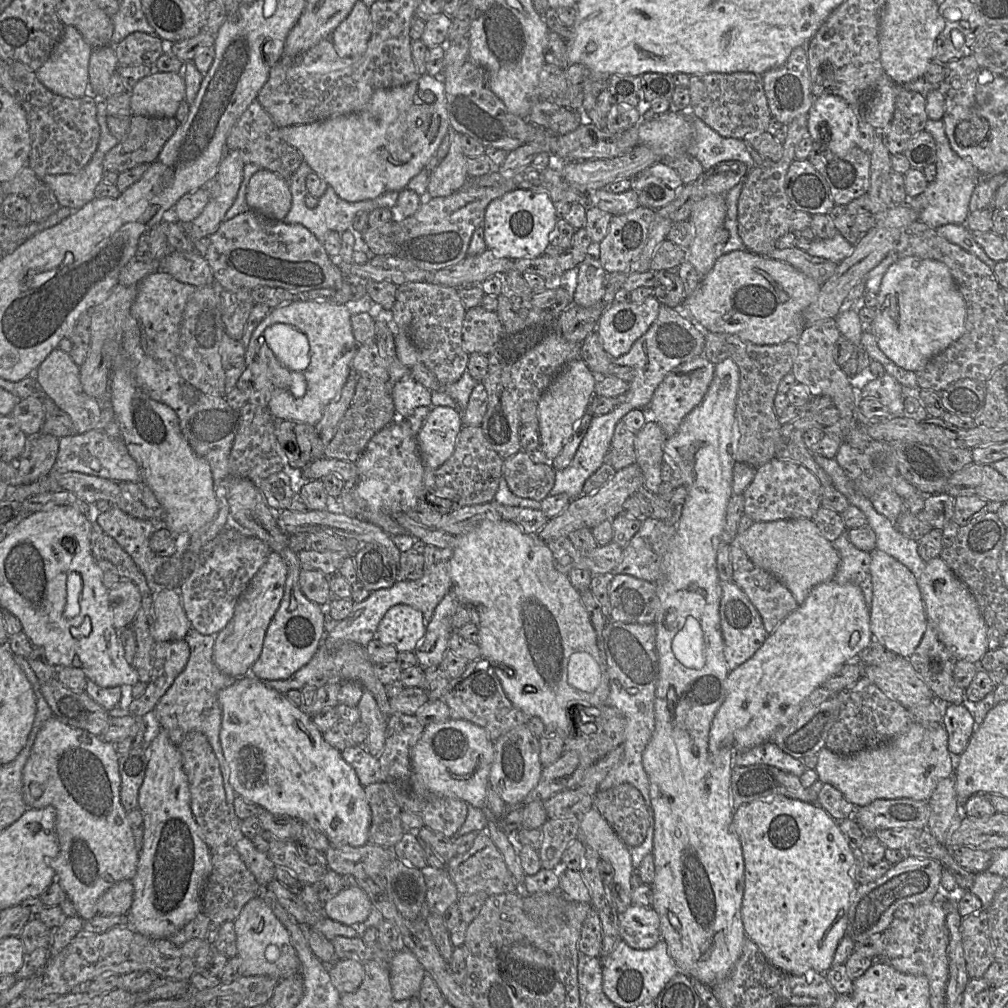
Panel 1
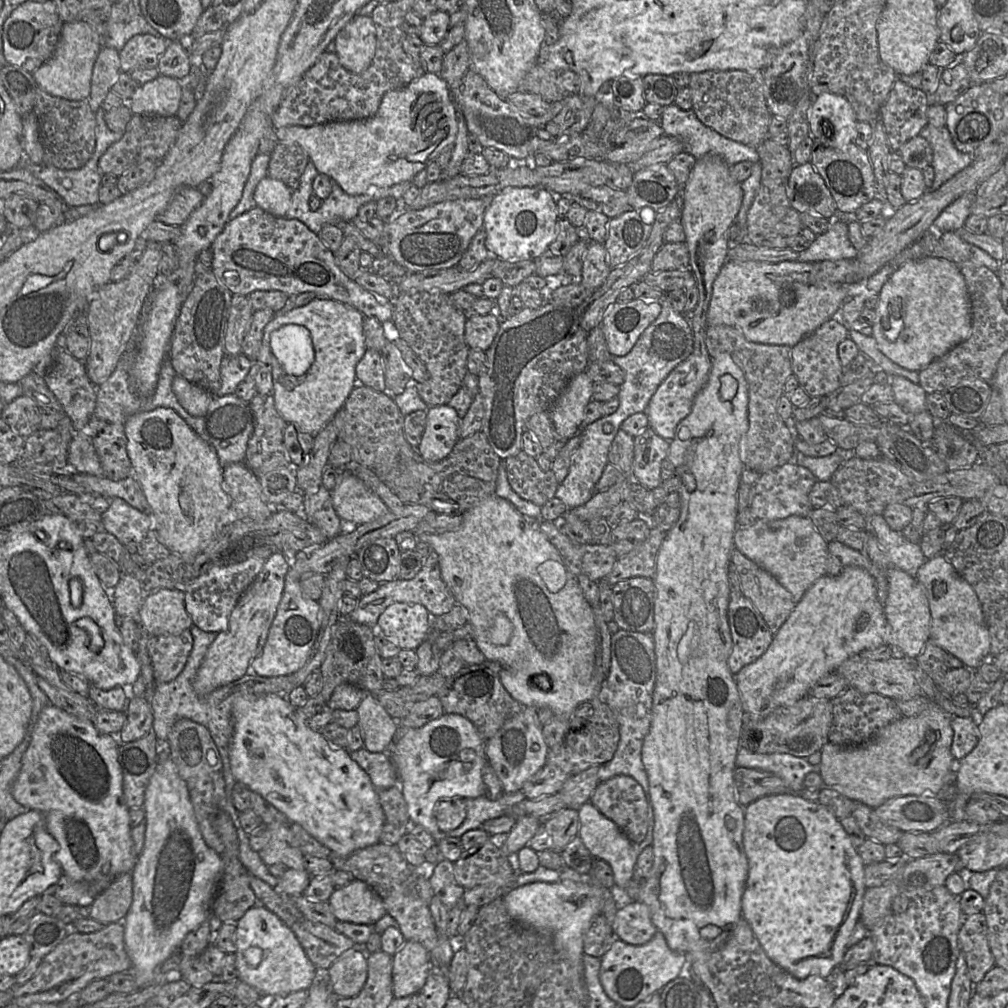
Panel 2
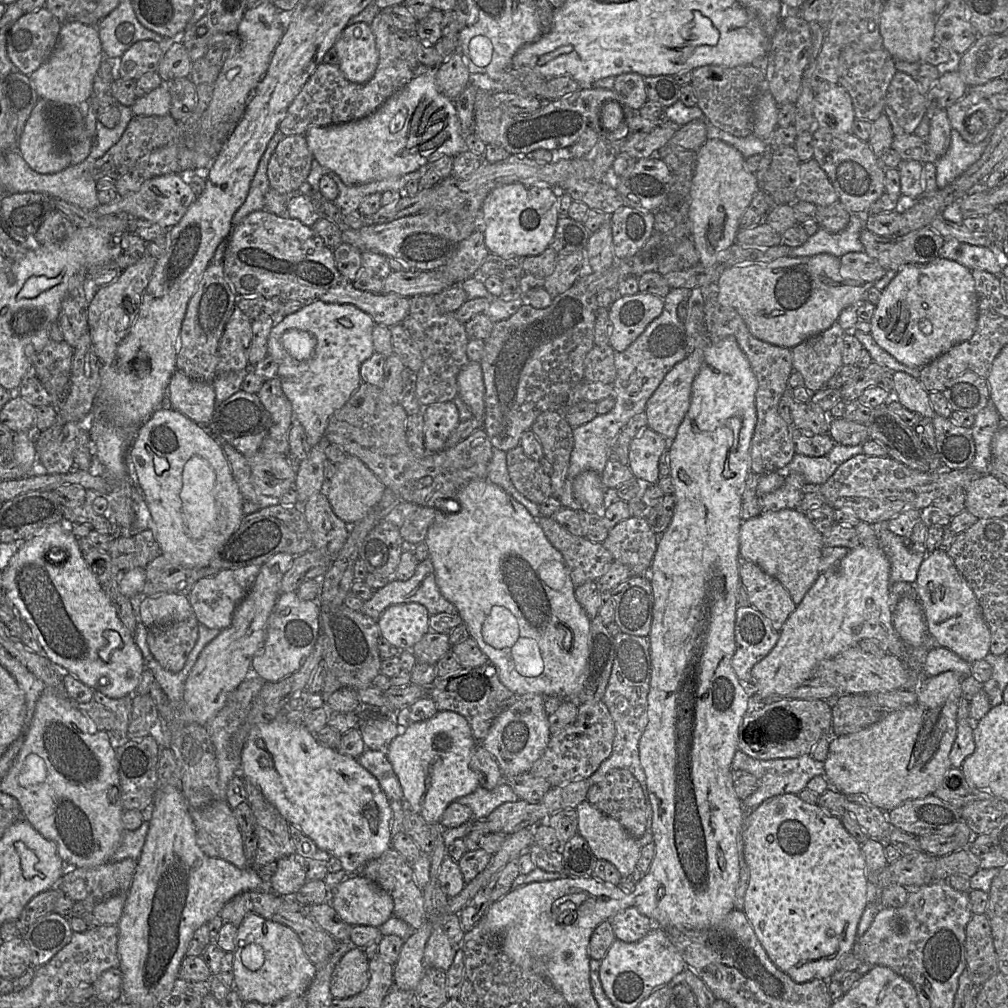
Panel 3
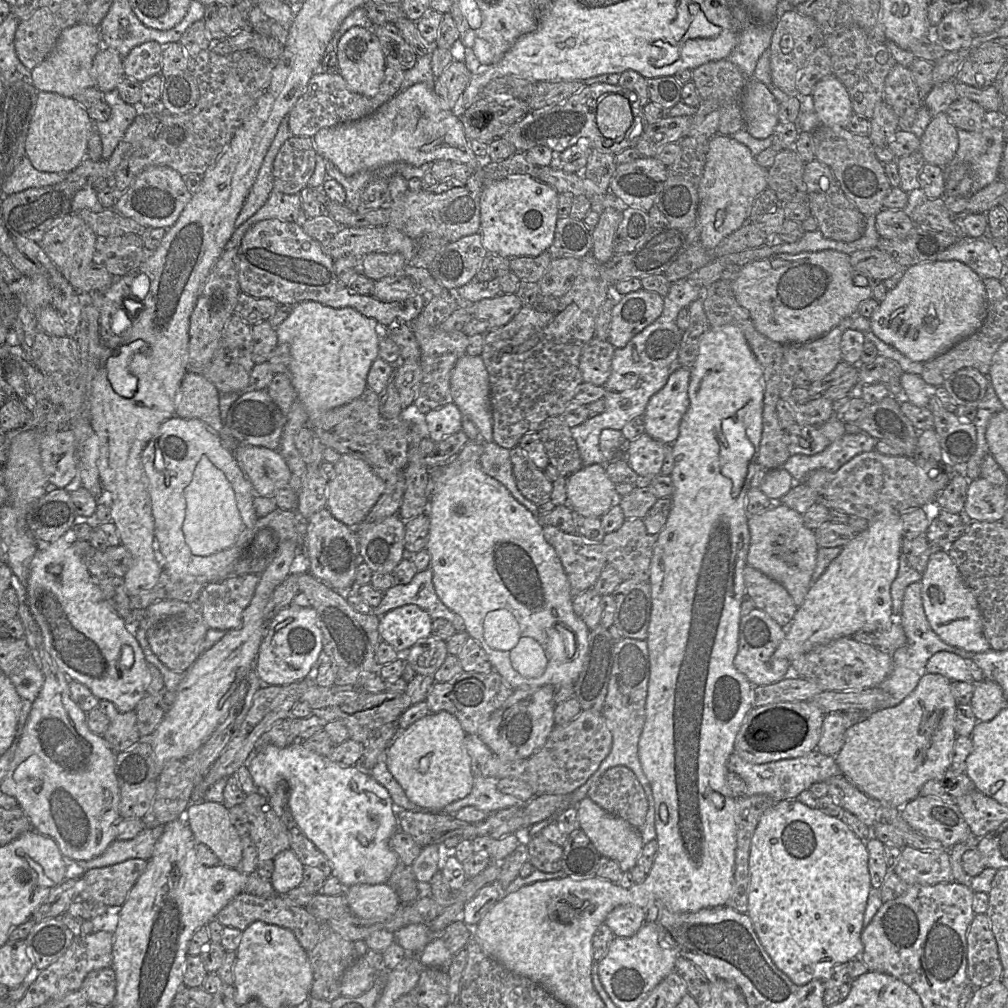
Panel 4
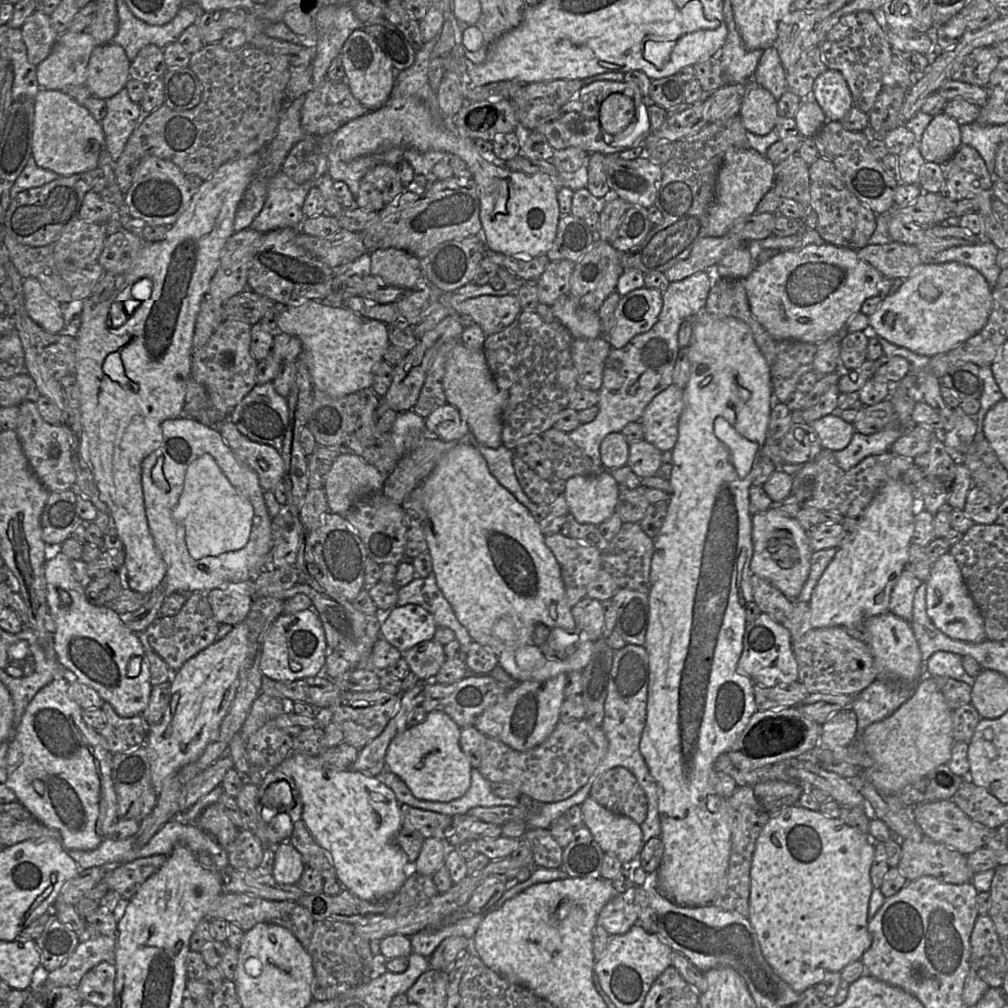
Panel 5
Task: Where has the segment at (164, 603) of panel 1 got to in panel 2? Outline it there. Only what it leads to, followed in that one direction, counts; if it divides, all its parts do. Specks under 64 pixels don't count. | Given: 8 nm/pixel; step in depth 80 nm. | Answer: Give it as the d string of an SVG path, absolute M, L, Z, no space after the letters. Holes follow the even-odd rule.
M161 588L144 596L137 617L140 626L150 635L179 635L193 625L185 608L185 594L176 589Z

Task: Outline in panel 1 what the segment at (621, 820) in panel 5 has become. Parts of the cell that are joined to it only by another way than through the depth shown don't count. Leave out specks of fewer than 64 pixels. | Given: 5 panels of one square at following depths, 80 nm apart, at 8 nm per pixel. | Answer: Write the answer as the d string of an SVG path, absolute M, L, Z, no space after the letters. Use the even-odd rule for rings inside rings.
M593 806L579 816L579 837L583 844L594 849L601 860L608 861L613 867L613 880L610 885L612 898L619 914L625 912L628 907L634 905L631 899L631 877L634 872L632 858L628 846L620 839L607 820Z

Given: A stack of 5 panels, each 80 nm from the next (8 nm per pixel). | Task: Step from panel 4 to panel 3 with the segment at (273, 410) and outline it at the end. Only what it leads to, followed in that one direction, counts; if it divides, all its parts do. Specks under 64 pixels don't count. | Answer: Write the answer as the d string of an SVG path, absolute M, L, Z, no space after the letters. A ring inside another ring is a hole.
M239 391L215 407L210 423L203 428L211 437L230 444L248 458L260 451L260 446L270 427L270 413L265 409L257 394Z

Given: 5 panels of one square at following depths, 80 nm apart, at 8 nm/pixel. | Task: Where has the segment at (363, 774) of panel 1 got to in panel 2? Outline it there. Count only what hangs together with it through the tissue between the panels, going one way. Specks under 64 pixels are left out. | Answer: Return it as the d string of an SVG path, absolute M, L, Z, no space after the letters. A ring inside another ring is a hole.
M361 748L350 753L354 760L370 777L377 790L392 788L398 784L398 775L391 761L389 750L373 753Z

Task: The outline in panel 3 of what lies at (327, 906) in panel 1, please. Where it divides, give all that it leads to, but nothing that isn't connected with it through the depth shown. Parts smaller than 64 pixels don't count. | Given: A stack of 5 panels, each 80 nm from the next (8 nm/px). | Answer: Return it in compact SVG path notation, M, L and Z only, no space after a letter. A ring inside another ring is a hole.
M362 875L345 879L330 894L329 903L350 924L380 927L393 916L391 895Z

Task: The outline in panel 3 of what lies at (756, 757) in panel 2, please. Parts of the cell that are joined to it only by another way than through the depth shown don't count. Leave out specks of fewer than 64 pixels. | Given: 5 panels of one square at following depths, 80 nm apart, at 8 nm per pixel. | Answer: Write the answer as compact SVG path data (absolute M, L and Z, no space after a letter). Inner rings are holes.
M737 750L733 762L733 770L744 770L753 774L759 780L758 789L743 802L743 807L755 809L765 800L783 795L783 794L799 794L807 788L808 782L815 776L824 776L824 762L815 760L810 755L804 755L798 758L784 758L773 760L757 760L741 750Z

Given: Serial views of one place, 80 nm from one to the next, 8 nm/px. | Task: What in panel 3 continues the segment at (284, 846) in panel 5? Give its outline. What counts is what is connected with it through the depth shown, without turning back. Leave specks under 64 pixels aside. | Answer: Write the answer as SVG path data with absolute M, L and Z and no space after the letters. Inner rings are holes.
M291 855L276 861L277 870L270 878L269 889L282 897L293 897L307 882L300 859Z

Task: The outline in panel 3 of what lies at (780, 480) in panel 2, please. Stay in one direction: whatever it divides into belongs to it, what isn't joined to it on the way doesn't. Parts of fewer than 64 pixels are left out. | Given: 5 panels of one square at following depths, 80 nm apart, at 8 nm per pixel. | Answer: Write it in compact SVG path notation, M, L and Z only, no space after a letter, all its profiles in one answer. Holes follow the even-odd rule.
M785 473L782 487L772 493L758 497L763 512L775 512L782 509L797 509L802 499L804 478L798 473Z

